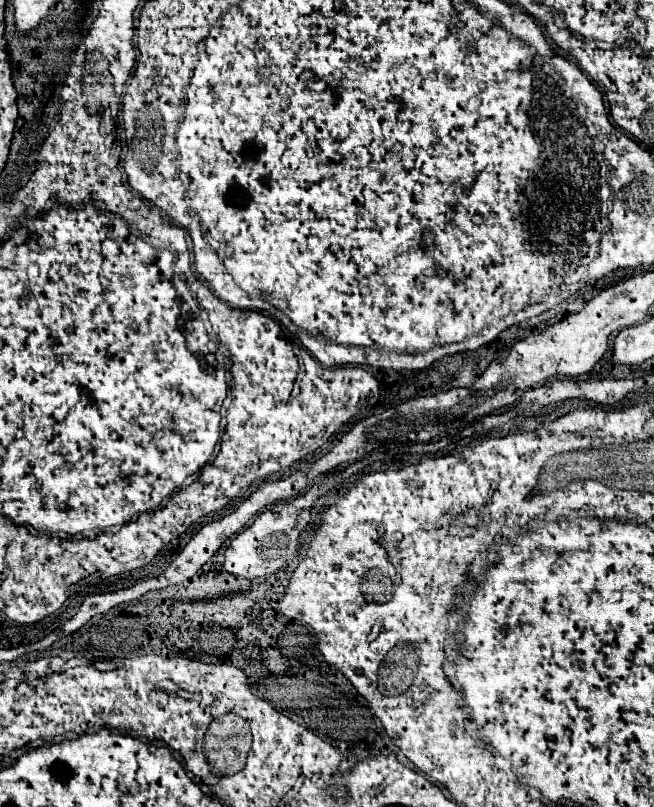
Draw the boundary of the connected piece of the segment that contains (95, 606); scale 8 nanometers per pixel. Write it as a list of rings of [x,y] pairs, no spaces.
[[[119,591],[103,593],[103,595],[89,595],[89,597],[81,603],[81,609],[78,610],[76,615],[63,625],[63,631],[71,634],[85,625],[91,617],[103,615],[105,611],[109,611],[111,607],[115,607],[115,605],[119,605],[119,603],[121,603]]]

